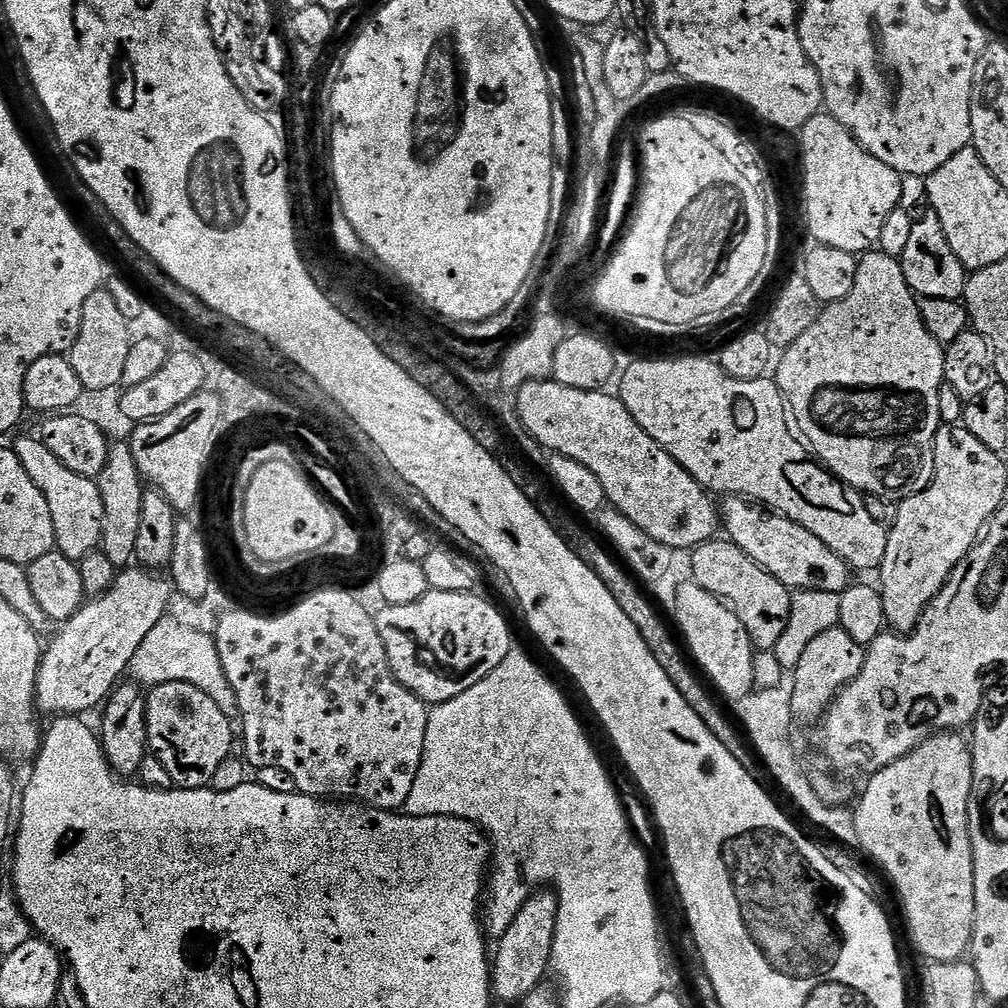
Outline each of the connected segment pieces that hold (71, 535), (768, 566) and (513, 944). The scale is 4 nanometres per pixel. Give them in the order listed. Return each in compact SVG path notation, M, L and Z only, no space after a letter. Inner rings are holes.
M35 435L22 437L14 444L14 451L18 462L22 462L22 470L30 474L34 486L42 490L46 506L50 506L50 518L54 518L55 551L77 562L86 558L86 554L97 551L102 538L104 511L96 480L82 478L82 474L74 474L74 470L62 466L62 462L58 462Z
M730 496L722 504L722 528L727 539L737 544L762 570L774 574L790 590L822 590L841 593L853 583L854 572L822 538L814 538L806 526L790 522L790 518L769 510L763 504L757 504L743 496Z
M537 890L532 893L532 897L518 910L514 922L506 931L498 937L494 944L494 959L491 961L492 969L492 995L497 1001L504 1004L515 1005L517 1002L525 1000L534 989L541 987L545 983L544 975L549 975L552 963L552 951L554 950L554 938L556 937L556 927L558 926L558 902L560 899L552 890Z

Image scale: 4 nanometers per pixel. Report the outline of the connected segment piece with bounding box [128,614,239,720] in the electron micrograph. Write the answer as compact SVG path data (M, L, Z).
M173 614L165 615L144 638L132 657L128 674L137 685L144 688L153 688L174 681L197 686L198 690L202 690L217 703L218 708L229 719L235 719L239 715L237 698L234 696L229 679L222 670L215 637L194 626L182 624L181 620Z

